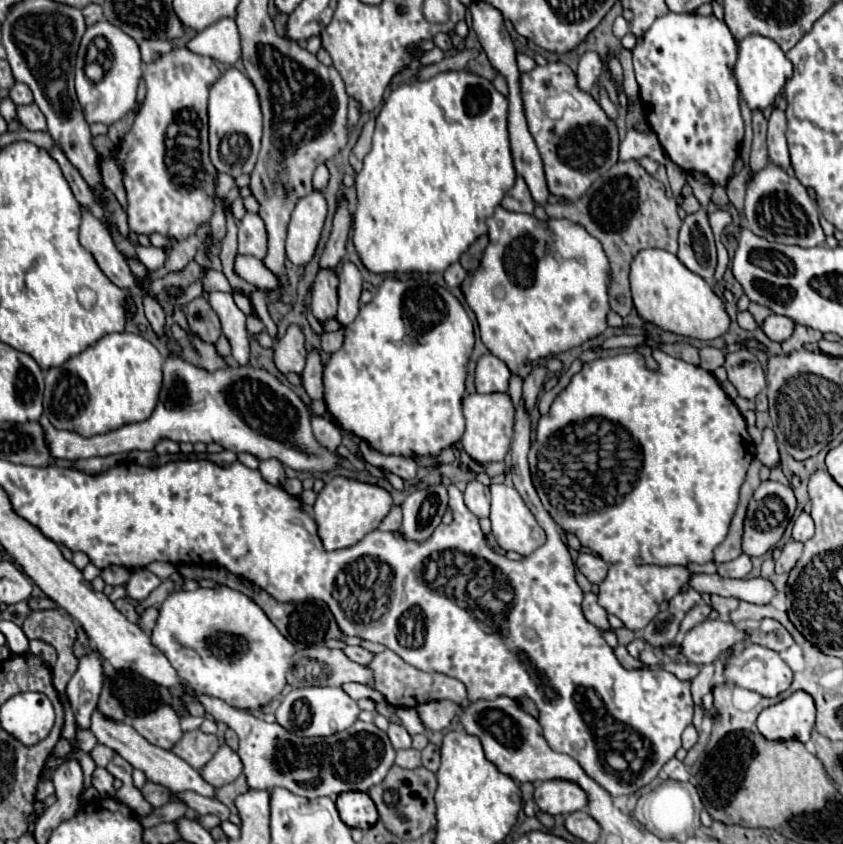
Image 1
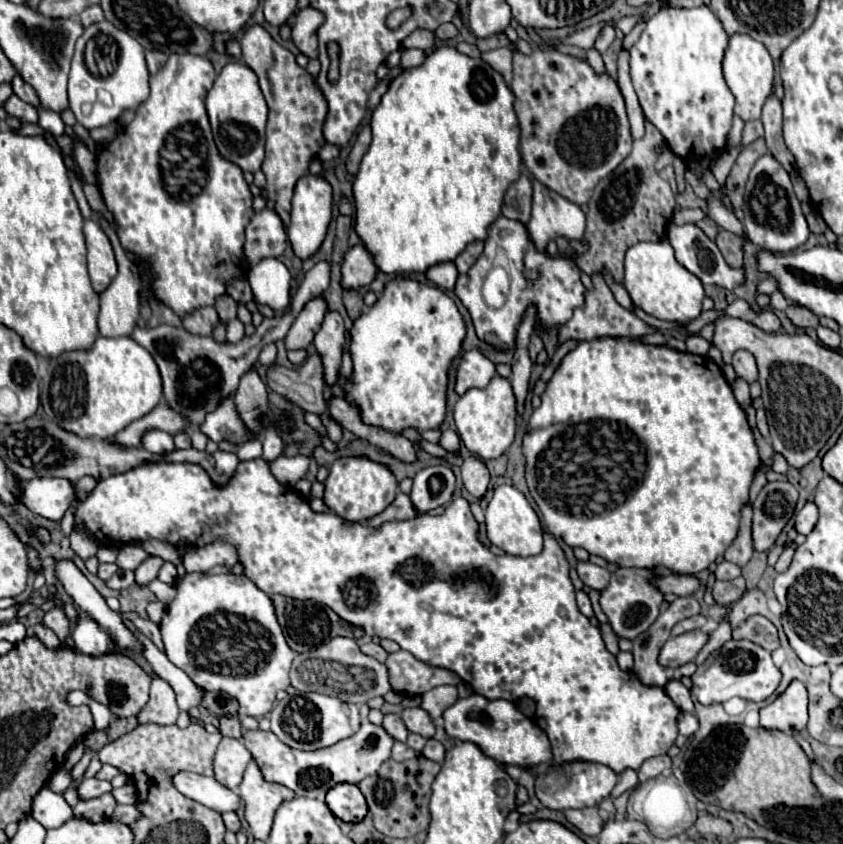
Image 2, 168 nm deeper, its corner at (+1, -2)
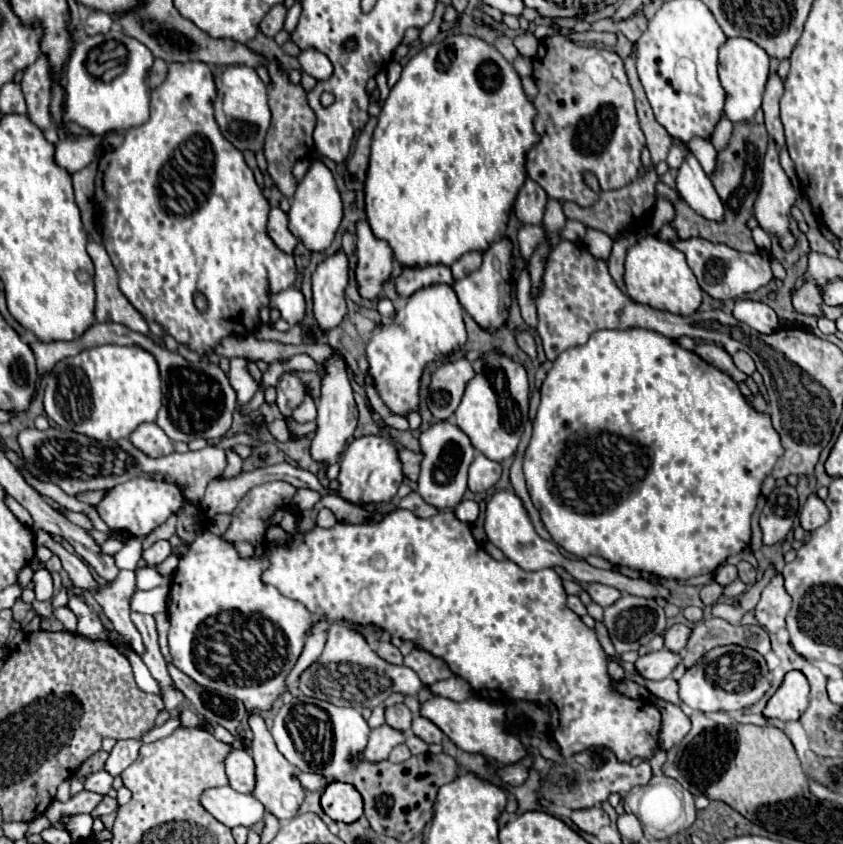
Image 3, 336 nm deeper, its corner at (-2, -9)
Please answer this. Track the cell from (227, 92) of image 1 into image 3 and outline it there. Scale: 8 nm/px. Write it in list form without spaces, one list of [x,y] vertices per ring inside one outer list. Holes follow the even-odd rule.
[[[228,66],[220,78],[216,102],[214,102],[214,118],[220,126],[224,138],[240,152],[258,152],[264,148],[264,138],[270,128],[270,108],[266,98],[266,86],[258,78],[254,68],[248,66]]]

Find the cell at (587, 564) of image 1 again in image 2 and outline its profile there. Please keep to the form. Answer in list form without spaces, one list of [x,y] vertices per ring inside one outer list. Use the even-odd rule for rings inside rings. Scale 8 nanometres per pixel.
[[[579,561],[577,563],[577,573],[579,573],[579,579],[591,587],[591,589],[597,589],[597,591],[603,591],[607,585],[609,585],[609,579],[611,579],[611,573],[603,567],[597,567],[593,563],[583,563]]]

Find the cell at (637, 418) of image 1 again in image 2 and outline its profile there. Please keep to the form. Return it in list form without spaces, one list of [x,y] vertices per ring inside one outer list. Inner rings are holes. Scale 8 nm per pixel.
[[[595,337],[591,341],[577,341],[577,347],[563,357],[553,377],[547,381],[541,395],[541,407],[535,409],[529,419],[529,427],[523,437],[523,457],[529,493],[553,537],[563,539],[569,547],[583,547],[619,567],[665,567],[681,575],[697,575],[699,571],[709,569],[711,563],[723,559],[725,549],[737,537],[741,509],[745,499],[749,499],[755,471],[761,467],[757,443],[745,411],[737,403],[719,365],[707,355],[675,351],[667,345],[647,345],[639,337]]]

